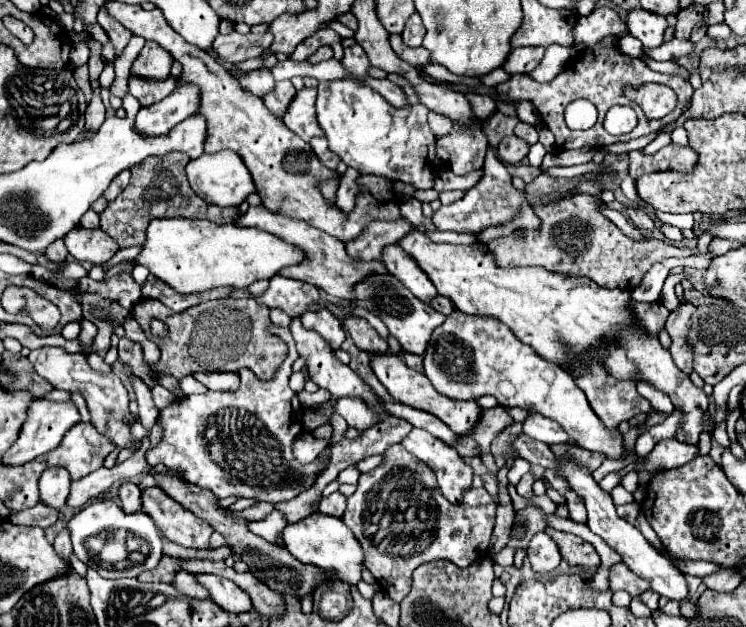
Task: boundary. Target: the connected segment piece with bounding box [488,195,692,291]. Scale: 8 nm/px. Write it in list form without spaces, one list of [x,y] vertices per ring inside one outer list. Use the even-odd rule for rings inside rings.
[[[574,195],[572,199],[560,199],[554,205],[534,205],[534,211],[542,219],[542,227],[538,231],[526,231],[524,239],[514,239],[514,235],[500,237],[488,245],[498,265],[542,265],[548,271],[590,277],[606,289],[618,287],[632,291],[640,285],[642,277],[652,265],[668,257],[688,257],[692,253],[692,249],[674,247],[658,239],[628,239],[610,219],[600,213],[598,199],[592,195]]]

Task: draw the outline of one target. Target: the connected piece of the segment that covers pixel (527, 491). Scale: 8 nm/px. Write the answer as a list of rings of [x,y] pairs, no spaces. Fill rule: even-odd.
[[[524,475],[524,477],[520,479],[520,483],[516,485],[516,491],[518,491],[518,495],[520,495],[520,497],[526,497],[526,499],[534,497],[532,485],[534,485],[534,479],[532,479],[532,475]]]

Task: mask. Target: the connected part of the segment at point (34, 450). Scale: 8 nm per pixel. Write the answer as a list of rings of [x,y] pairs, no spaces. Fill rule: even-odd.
[[[34,399],[26,411],[26,421],[20,429],[18,439],[12,443],[12,447],[2,457],[2,465],[14,465],[14,467],[24,465],[24,463],[36,459],[38,455],[56,449],[58,443],[62,441],[64,433],[78,421],[80,421],[80,415],[78,415],[74,403],[70,403],[70,401],[68,403],[52,403],[46,399]]]

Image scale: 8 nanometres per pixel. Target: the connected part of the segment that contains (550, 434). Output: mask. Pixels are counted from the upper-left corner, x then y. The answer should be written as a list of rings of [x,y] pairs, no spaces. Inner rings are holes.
[[[536,411],[528,413],[528,417],[522,421],[522,429],[528,437],[532,437],[536,441],[544,441],[548,445],[552,445],[552,443],[576,445],[574,439],[570,439],[556,421],[548,419],[544,415],[536,415]]]

